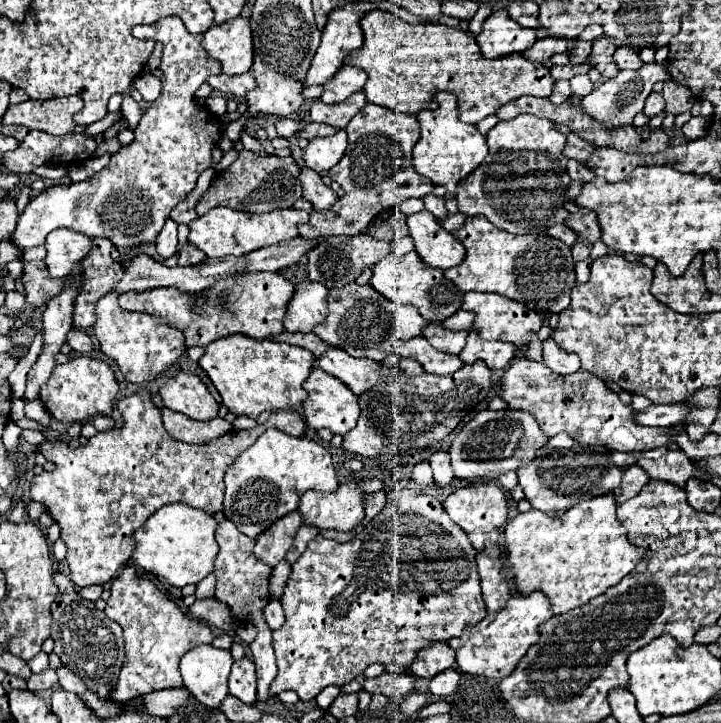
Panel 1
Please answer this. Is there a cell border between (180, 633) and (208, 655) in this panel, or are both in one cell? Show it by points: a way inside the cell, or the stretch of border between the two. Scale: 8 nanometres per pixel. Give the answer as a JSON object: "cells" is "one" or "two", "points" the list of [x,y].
{"cells":"two","points":[[183,685],[182,676],[180,673],[181,658],[189,650],[191,650],[191,648],[196,648],[201,644],[211,643]]}

